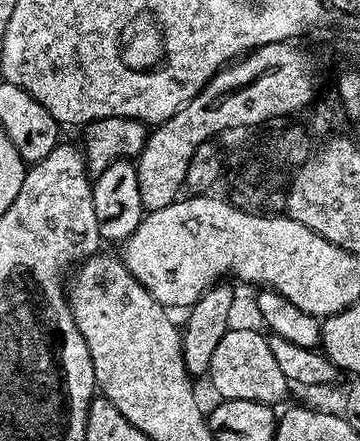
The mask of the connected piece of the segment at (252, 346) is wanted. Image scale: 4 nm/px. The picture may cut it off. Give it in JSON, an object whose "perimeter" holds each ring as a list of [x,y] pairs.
{"perimeter":[[[231,326],[217,343],[213,352],[209,377],[211,388],[219,400],[240,400],[241,402],[261,402],[272,406],[286,394],[289,382],[269,350],[267,336],[255,328],[236,328]]]}

